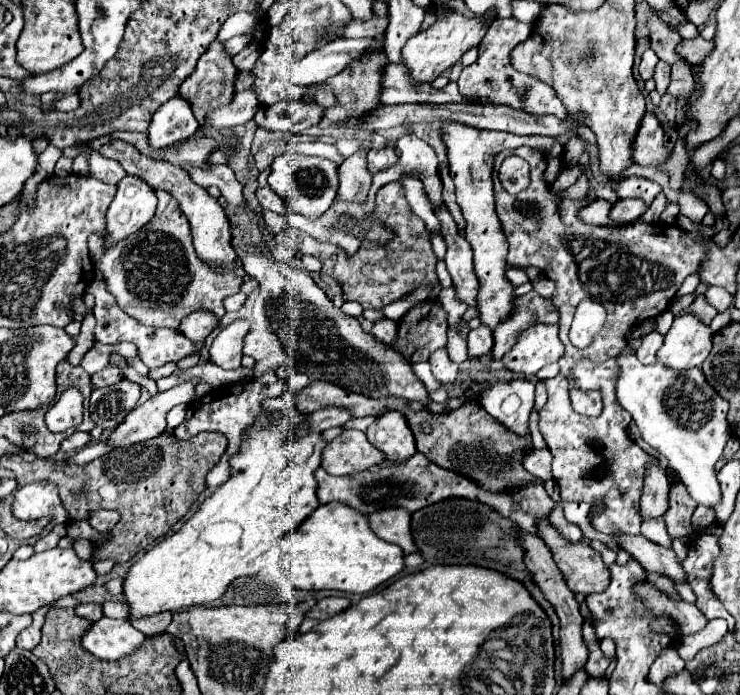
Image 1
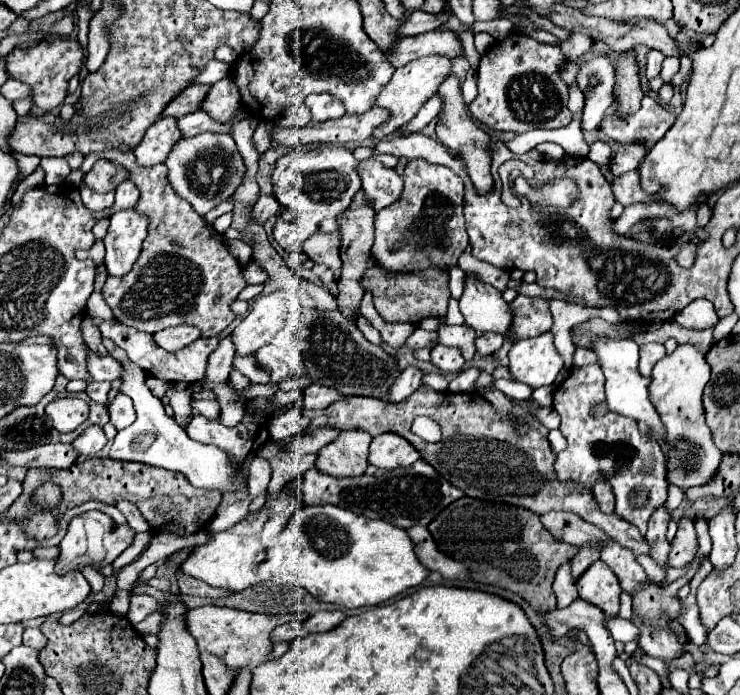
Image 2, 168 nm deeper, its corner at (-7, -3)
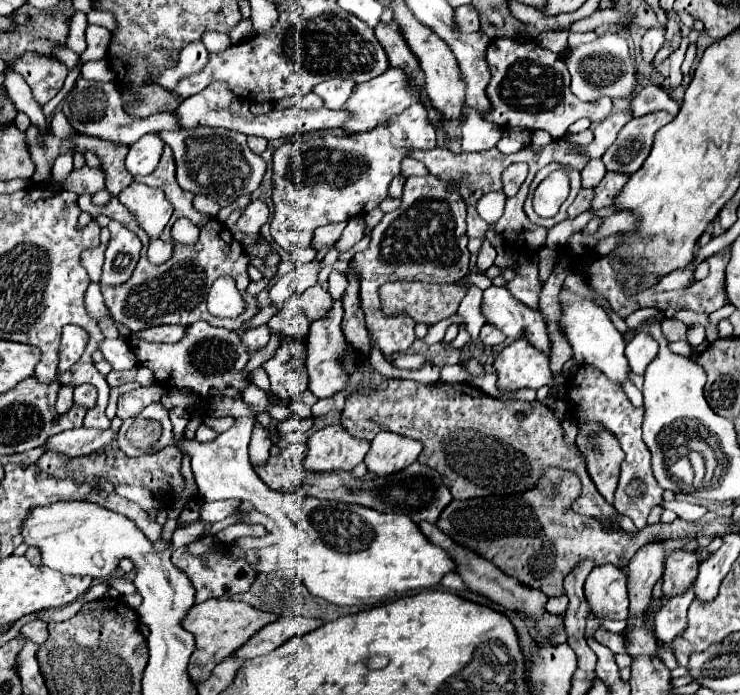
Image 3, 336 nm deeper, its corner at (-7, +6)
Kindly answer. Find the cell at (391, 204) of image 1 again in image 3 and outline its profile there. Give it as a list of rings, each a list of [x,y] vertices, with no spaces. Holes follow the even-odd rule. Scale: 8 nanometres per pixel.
[[[398,281],[398,283],[386,283],[380,289],[380,299],[382,299],[382,311],[386,315],[398,315],[398,313],[406,313],[410,315],[416,323],[424,323],[424,325],[434,325],[442,319],[448,319],[450,315],[454,315],[458,311],[458,305],[462,301],[462,297],[466,295],[466,287],[460,285],[436,285],[436,283],[408,283],[408,281]]]

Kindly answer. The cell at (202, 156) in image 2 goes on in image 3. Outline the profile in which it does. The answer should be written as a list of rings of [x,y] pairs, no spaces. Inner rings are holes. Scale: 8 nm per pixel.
[[[176,129],[160,131],[160,139],[172,147],[176,159],[176,179],[184,191],[202,193],[218,205],[226,207],[242,195],[254,193],[264,177],[266,163],[246,145],[246,135],[228,129]]]

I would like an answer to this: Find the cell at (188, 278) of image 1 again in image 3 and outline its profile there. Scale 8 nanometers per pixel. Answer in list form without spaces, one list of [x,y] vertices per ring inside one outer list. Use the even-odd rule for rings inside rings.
[[[166,145],[164,147],[164,153],[160,157],[160,165],[156,167],[156,171],[150,173],[150,175],[146,175],[146,177],[138,177],[136,179],[140,183],[146,183],[146,185],[164,189],[166,199],[174,205],[174,213],[170,217],[170,223],[166,225],[166,229],[160,235],[162,241],[168,241],[168,243],[174,245],[174,255],[172,255],[172,259],[168,263],[164,263],[160,267],[154,267],[154,265],[148,263],[146,249],[148,249],[148,239],[150,237],[136,225],[132,213],[122,203],[108,203],[104,207],[98,207],[98,205],[92,203],[92,197],[88,193],[80,197],[80,209],[82,211],[90,213],[92,217],[108,215],[112,221],[120,221],[128,229],[134,229],[134,233],[142,241],[140,261],[138,261],[138,265],[134,269],[132,277],[124,285],[112,287],[106,293],[104,293],[104,287],[102,287],[104,305],[108,307],[110,317],[112,317],[112,321],[114,321],[116,327],[128,327],[134,333],[136,331],[142,331],[146,327],[156,327],[156,325],[184,325],[184,327],[188,327],[188,325],[192,325],[198,319],[204,319],[204,321],[208,321],[210,325],[216,325],[216,327],[226,327],[226,329],[232,329],[232,331],[242,331],[244,329],[244,319],[250,321],[260,311],[256,297],[252,297],[250,293],[246,293],[248,283],[250,283],[250,277],[248,277],[248,255],[246,255],[244,247],[236,239],[234,239],[234,249],[232,249],[232,233],[218,219],[206,217],[206,215],[198,213],[192,207],[194,193],[188,193],[188,191],[182,191],[180,189],[180,185],[176,183],[174,171],[176,171],[176,167],[174,167],[172,149]],[[178,217],[188,217],[194,225],[200,227],[200,237],[198,237],[198,241],[194,245],[182,245],[182,243],[176,243],[172,239],[170,227],[174,225],[174,221]],[[222,275],[234,277],[234,281],[238,285],[238,291],[242,293],[244,301],[248,301],[248,307],[246,307],[244,315],[240,315],[238,319],[216,319],[216,317],[210,317],[208,311],[206,311],[206,295],[208,295],[208,289],[210,289],[212,281],[216,281]]]

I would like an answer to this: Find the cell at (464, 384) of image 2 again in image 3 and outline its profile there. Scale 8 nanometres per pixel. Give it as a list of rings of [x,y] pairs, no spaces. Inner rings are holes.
[[[468,287],[468,293],[466,293],[464,301],[458,307],[458,315],[464,317],[466,329],[470,331],[472,341],[478,339],[480,327],[486,323],[484,315],[480,313],[480,305],[482,305],[482,291],[478,287]]]

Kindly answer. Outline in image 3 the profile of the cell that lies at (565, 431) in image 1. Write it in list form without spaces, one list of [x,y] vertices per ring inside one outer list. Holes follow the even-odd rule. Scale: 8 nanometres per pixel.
[[[580,365],[578,373],[572,377],[568,397],[570,397],[570,405],[574,407],[574,413],[578,419],[602,423],[618,437],[618,441],[626,453],[626,459],[622,463],[622,473],[620,473],[614,507],[618,509],[618,513],[628,515],[634,521],[636,529],[642,529],[646,525],[646,517],[648,517],[650,509],[662,501],[662,493],[664,493],[660,489],[660,485],[656,485],[656,479],[652,477],[650,451],[642,441],[640,425],[642,425],[644,409],[634,407],[630,403],[630,399],[626,397],[626,393],[622,391],[622,387],[616,385],[614,381],[608,381],[608,377],[604,377],[604,373],[600,373],[592,365]]]

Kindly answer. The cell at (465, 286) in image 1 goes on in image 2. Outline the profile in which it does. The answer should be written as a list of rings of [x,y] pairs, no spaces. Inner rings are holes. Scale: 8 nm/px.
[[[468,274],[464,282],[460,312],[476,332],[508,334],[512,318],[508,302],[502,300],[502,294],[494,286],[484,284],[472,274]]]

